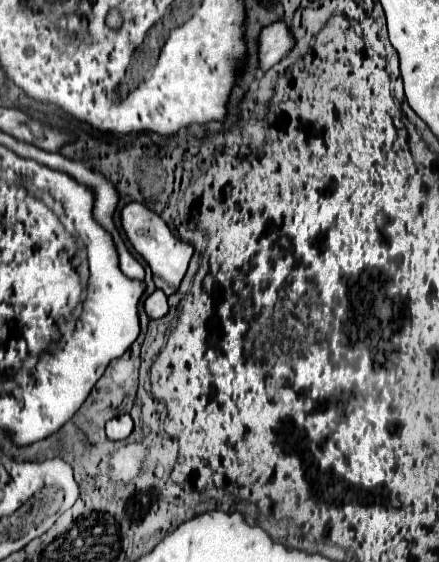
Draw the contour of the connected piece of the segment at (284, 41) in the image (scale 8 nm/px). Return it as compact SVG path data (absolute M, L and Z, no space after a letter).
M274 22L260 30L258 34L258 64L260 70L266 72L274 64L278 64L294 46L294 38L284 22Z

